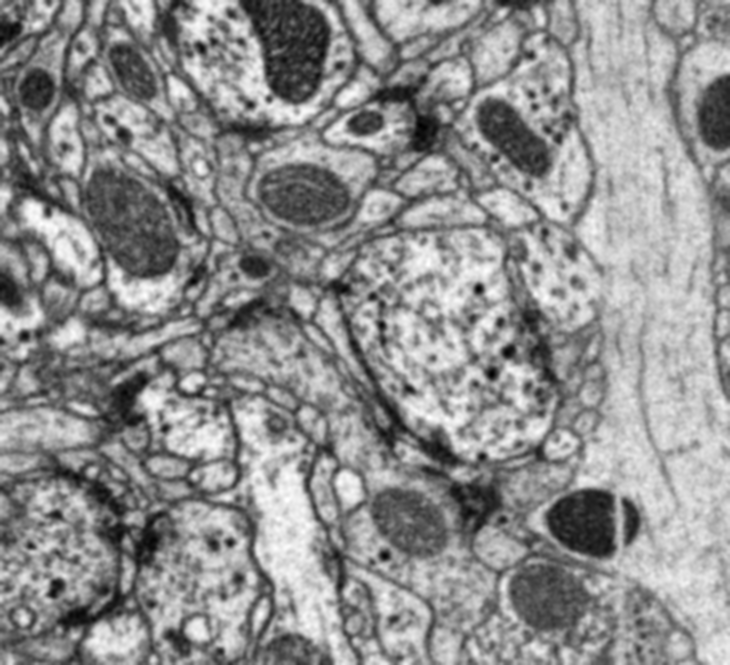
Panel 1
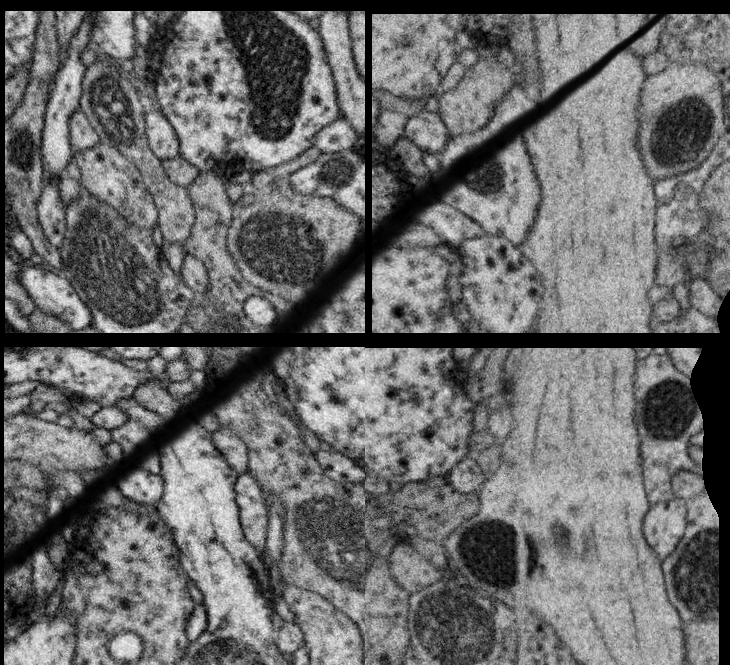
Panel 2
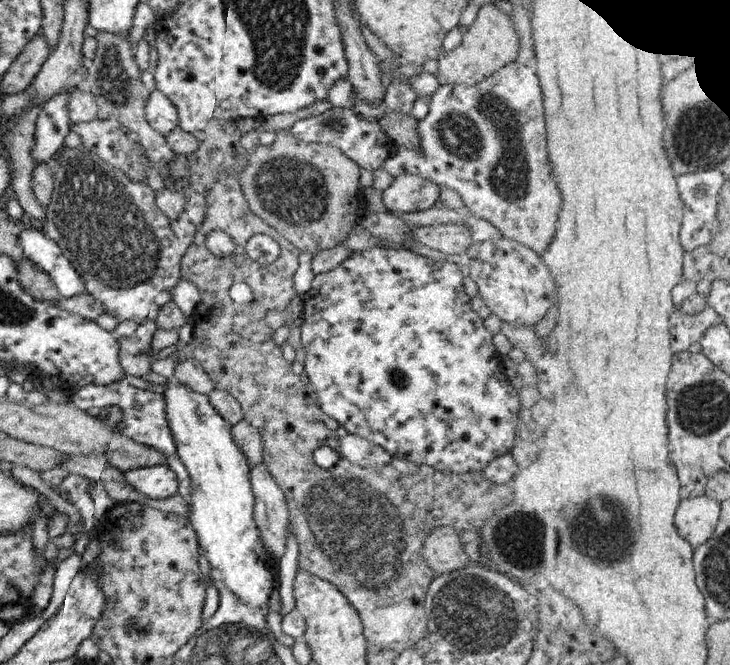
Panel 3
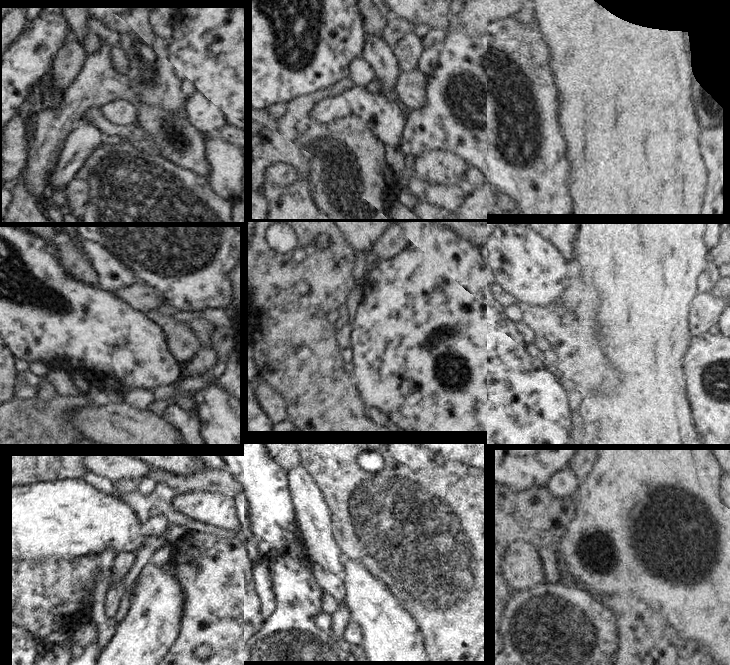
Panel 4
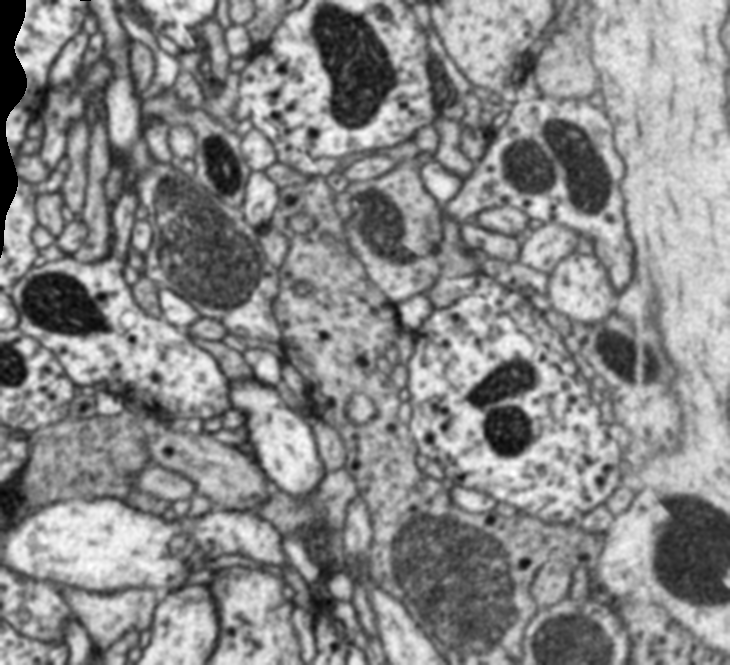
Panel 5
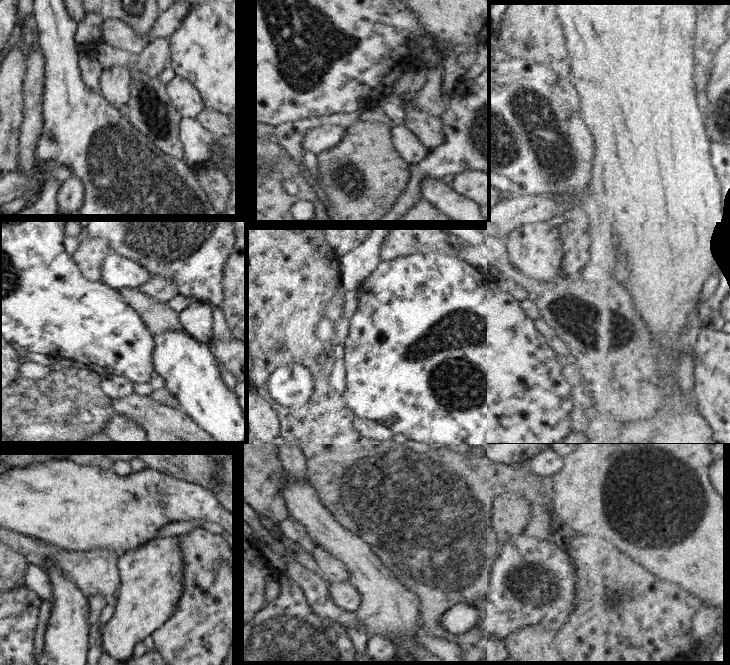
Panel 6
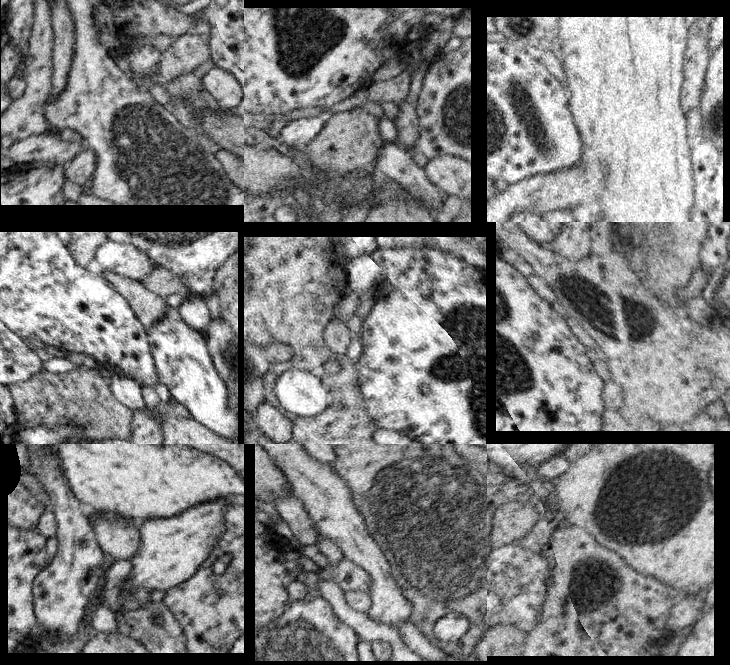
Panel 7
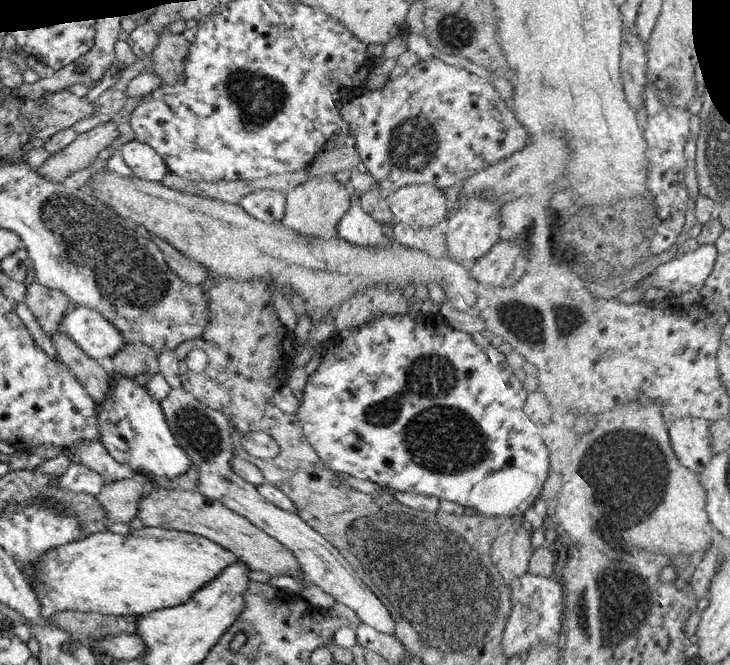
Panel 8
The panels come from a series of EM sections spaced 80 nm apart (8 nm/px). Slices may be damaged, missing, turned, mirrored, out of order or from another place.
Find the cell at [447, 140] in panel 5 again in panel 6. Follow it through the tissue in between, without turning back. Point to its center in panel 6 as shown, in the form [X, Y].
[428, 129]

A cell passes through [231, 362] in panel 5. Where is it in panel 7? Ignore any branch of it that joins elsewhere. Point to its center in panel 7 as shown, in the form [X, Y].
[146, 306]

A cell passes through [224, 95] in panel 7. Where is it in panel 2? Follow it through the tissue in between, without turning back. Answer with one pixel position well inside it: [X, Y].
[161, 139]

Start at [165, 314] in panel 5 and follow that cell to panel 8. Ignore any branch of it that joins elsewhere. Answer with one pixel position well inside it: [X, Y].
[94, 337]

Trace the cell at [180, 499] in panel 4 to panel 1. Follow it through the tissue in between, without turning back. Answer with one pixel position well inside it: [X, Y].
[216, 477]

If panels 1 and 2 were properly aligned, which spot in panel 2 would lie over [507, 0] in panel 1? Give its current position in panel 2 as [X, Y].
[474, 54]

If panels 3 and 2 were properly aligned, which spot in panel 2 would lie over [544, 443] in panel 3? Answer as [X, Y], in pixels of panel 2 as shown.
[506, 456]

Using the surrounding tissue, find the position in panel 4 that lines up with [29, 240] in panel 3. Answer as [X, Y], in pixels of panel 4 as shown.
[61, 232]

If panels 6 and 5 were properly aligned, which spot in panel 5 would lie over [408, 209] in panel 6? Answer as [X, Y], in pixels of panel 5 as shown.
[439, 248]

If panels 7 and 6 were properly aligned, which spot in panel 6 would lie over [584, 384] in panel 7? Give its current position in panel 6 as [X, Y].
[551, 393]

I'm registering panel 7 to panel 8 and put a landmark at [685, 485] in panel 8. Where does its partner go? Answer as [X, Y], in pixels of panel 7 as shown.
[709, 518]

